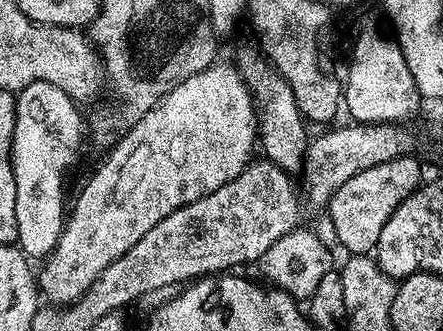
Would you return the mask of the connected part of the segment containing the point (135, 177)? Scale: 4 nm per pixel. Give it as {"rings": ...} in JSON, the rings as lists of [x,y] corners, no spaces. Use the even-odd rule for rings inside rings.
{"rings":[[[216,61],[211,66],[201,69],[201,73],[193,73],[193,77],[181,81],[181,85],[177,85],[172,91],[165,93],[165,97],[161,97],[161,101],[157,105],[153,105],[153,109],[149,109],[149,113],[146,113],[137,125],[133,125],[131,129],[120,136],[118,143],[106,152],[107,160],[92,173],[91,180],[80,189],[79,196],[75,199],[75,208],[72,211],[70,208],[63,225],[63,232],[59,234],[59,244],[50,255],[46,256],[44,263],[47,264],[44,265],[43,272],[41,270],[38,272],[37,286],[42,298],[51,305],[67,305],[72,301],[79,300],[89,289],[89,285],[93,285],[93,281],[97,281],[99,274],[113,261],[117,261],[122,255],[129,253],[129,249],[133,249],[133,245],[137,245],[137,241],[141,241],[141,237],[145,237],[145,233],[149,233],[149,229],[153,229],[153,225],[157,225],[157,221],[169,217],[169,213],[173,213],[177,209],[221,189],[221,185],[233,181],[233,177],[240,175],[248,163],[252,162],[251,150],[256,150],[256,147],[257,111],[253,106],[253,92],[244,83],[238,66],[231,64],[230,67],[227,63]]]}

